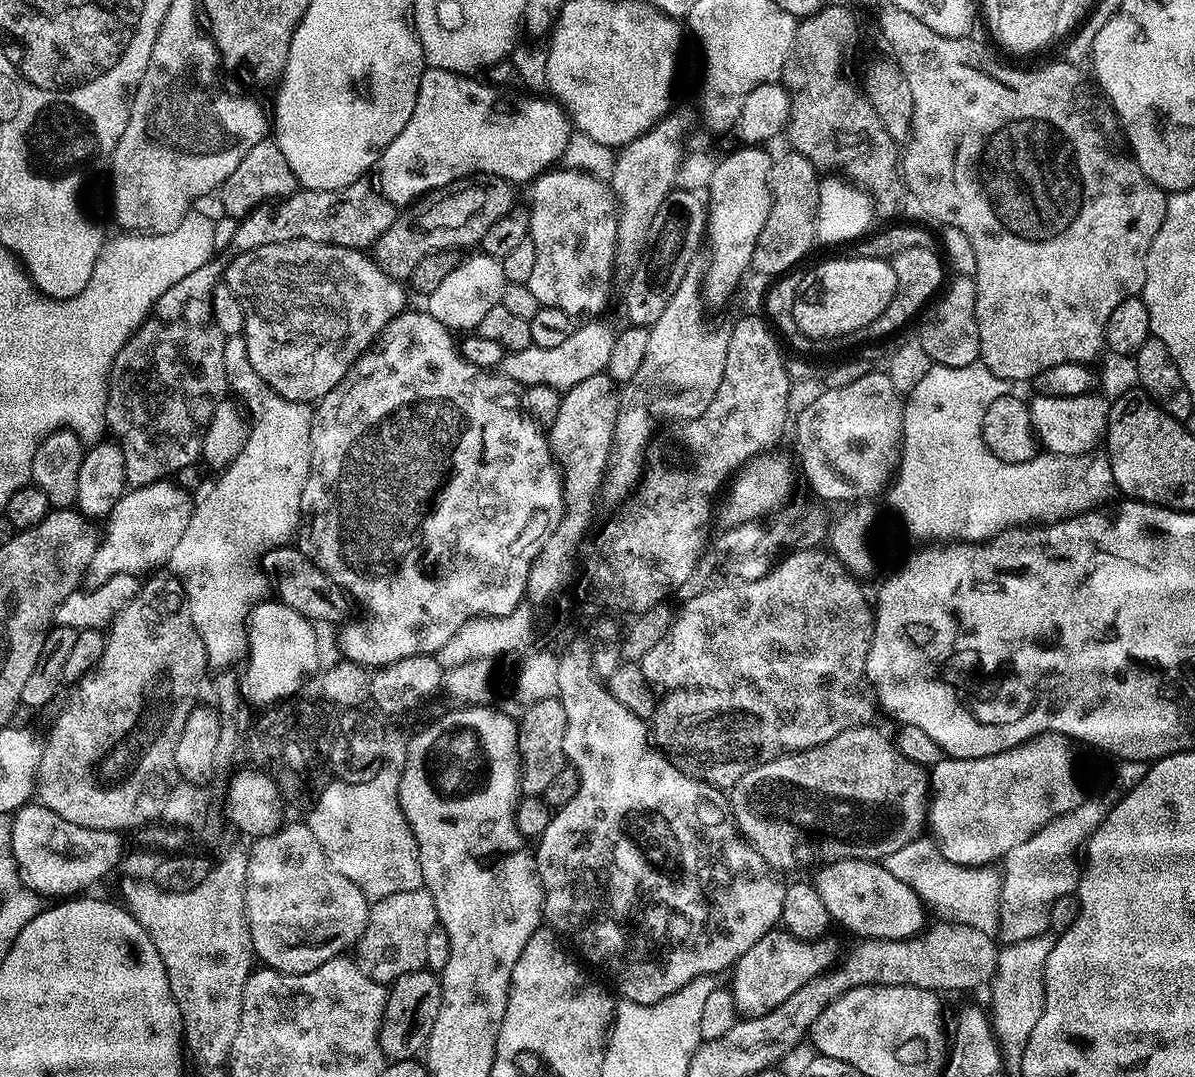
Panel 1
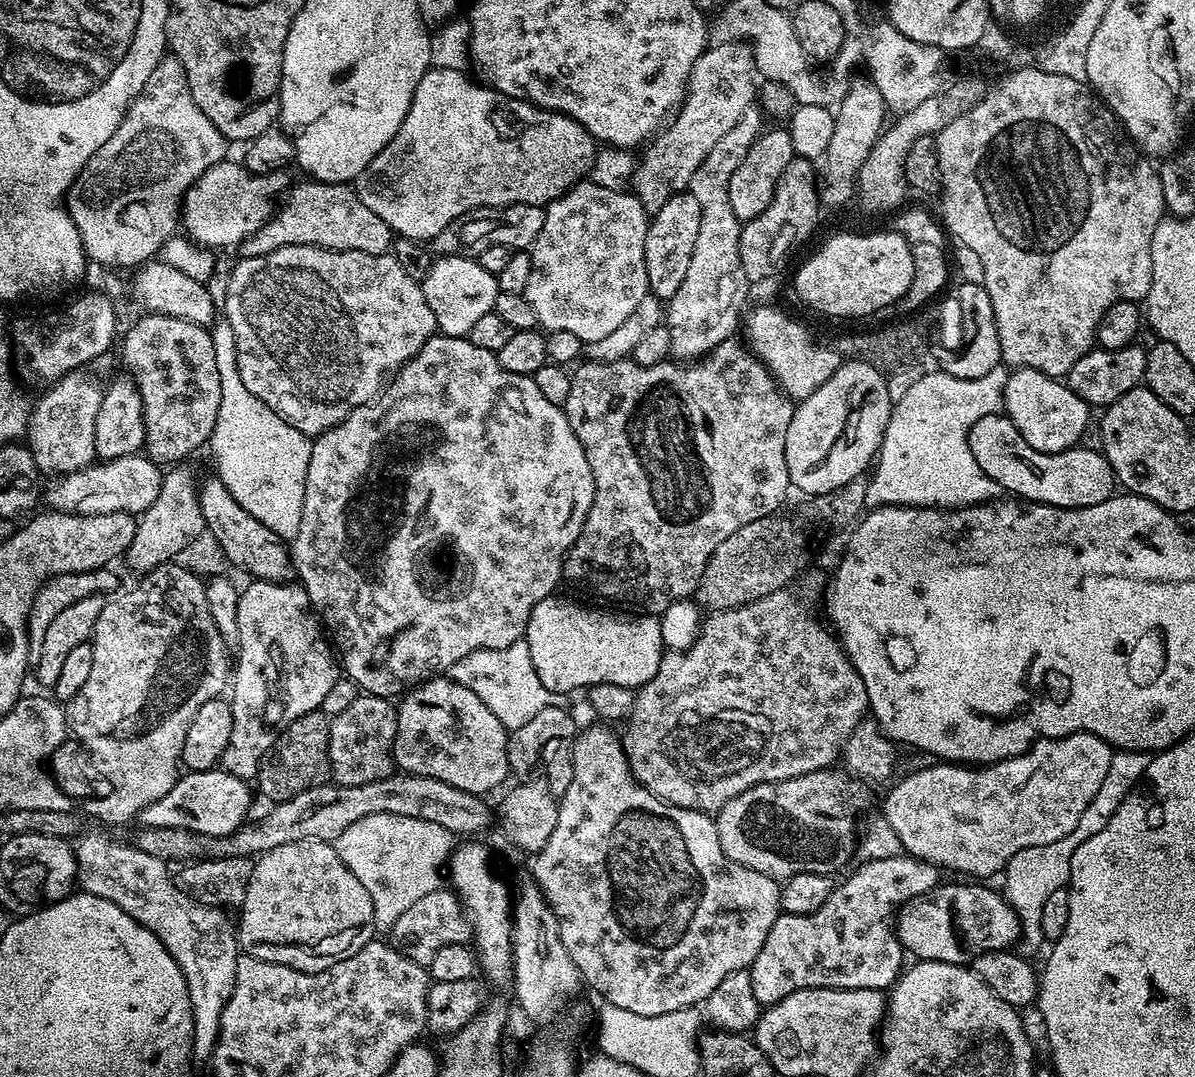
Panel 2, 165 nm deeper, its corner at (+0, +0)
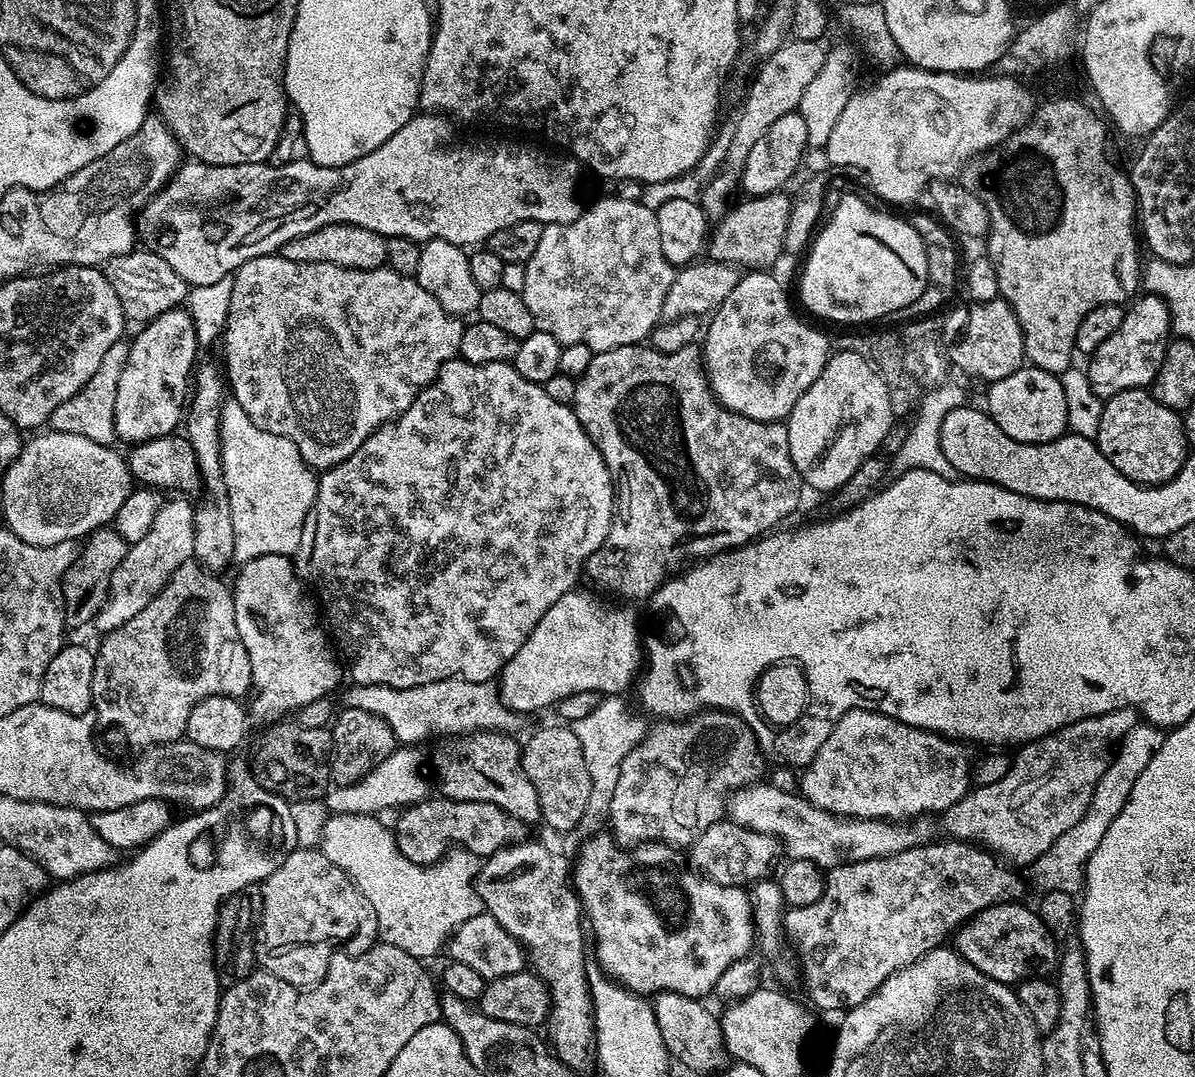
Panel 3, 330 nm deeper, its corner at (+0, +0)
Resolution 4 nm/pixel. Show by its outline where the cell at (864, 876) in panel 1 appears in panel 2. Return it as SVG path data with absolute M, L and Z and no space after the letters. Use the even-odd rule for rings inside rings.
M968 882L972 884L941 883L913 900L901 904L895 917L894 927L896 937L900 939L900 946L905 953L916 955L917 961L933 960L947 964L971 965L982 954L991 952L1007 952L1019 941L1020 920L1014 910L999 891L987 888L984 882Z

